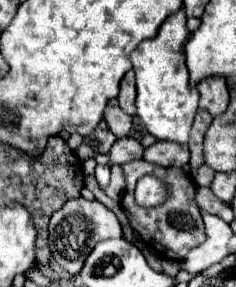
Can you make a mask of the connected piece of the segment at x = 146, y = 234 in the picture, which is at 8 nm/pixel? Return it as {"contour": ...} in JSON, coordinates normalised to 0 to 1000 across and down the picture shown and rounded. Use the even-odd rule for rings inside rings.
{"contour":[[[593,554],[593,561],[551,561],[551,568],[517,575],[517,596],[525,596],[525,624],[534,624],[534,666],[525,666],[525,686],[517,686],[517,728],[542,749],[551,791],[627,854],[644,854],[686,895],[729,902],[729,909],[780,909],[780,895],[797,889],[805,868],[822,868],[822,861],[839,861],[847,847],[873,840],[864,770],[856,770],[856,749],[847,749],[847,735],[839,735],[839,721],[822,707],[831,645],[822,645],[822,631],[805,624],[805,610],[780,589],[763,603],[763,596],[695,589],[695,582],[669,582],[669,575],[644,575],[644,568],[619,568],[619,561]],[[602,610],[678,617],[678,624],[695,624],[729,652],[720,693],[695,714],[644,721],[644,728],[610,728],[610,721],[576,714],[576,700],[568,700],[568,652],[576,652],[576,631]]]}

